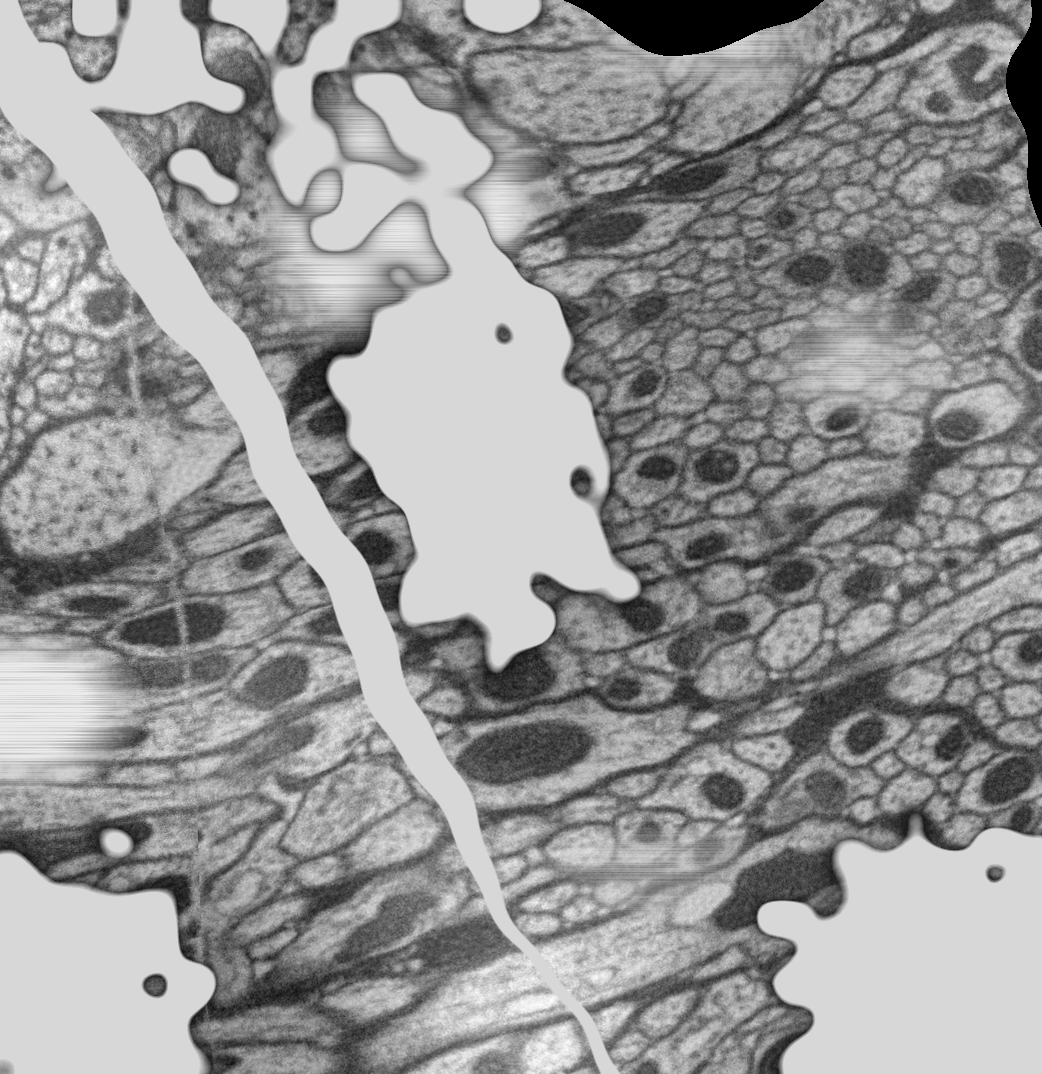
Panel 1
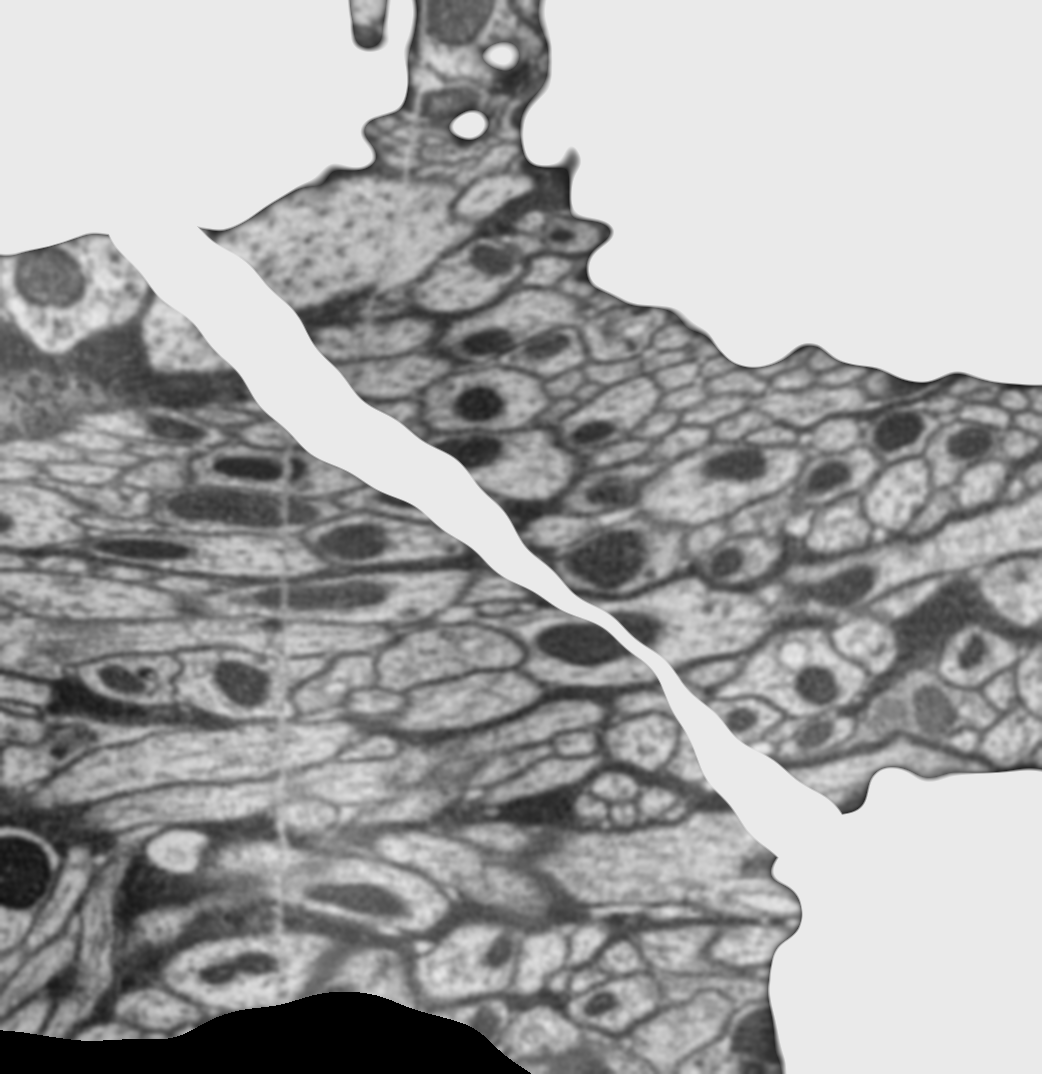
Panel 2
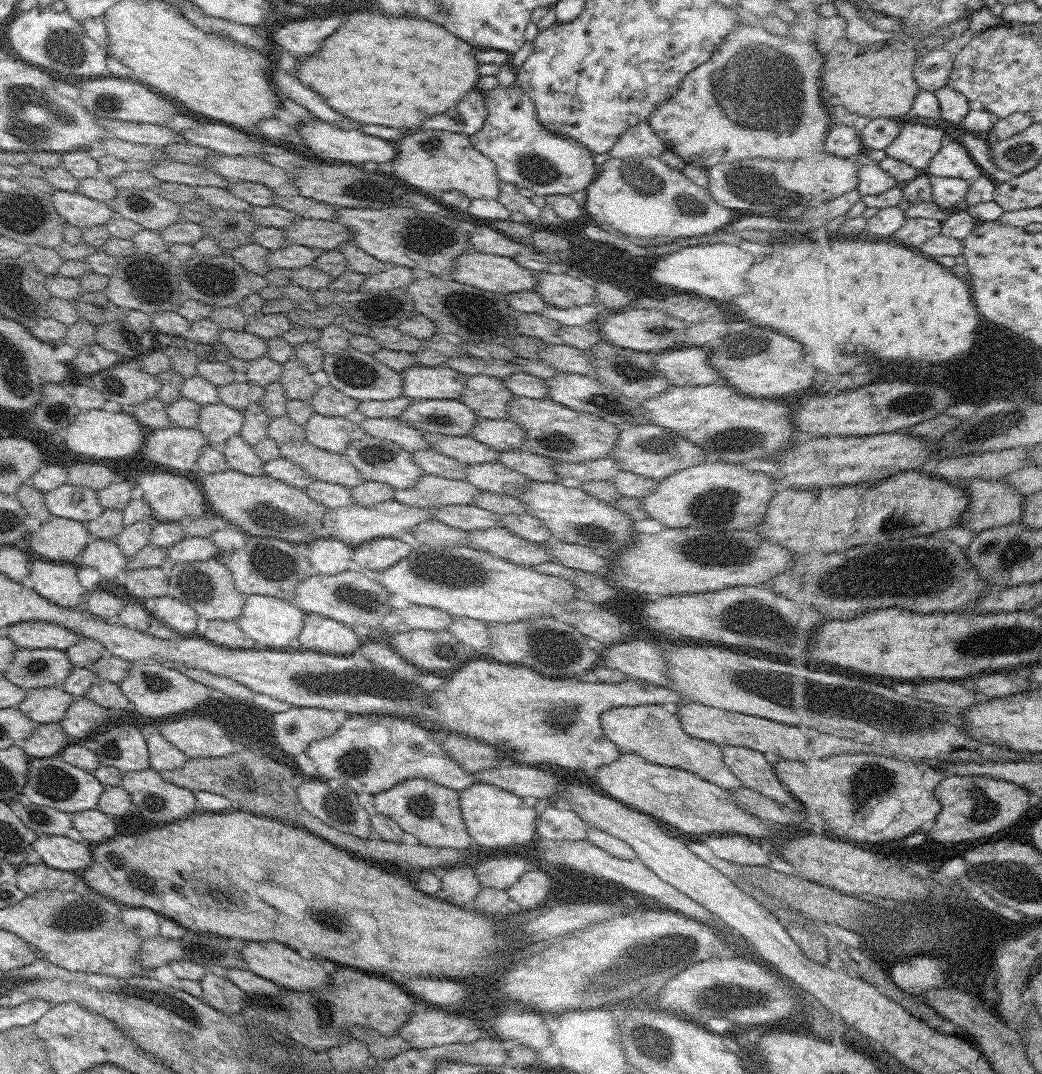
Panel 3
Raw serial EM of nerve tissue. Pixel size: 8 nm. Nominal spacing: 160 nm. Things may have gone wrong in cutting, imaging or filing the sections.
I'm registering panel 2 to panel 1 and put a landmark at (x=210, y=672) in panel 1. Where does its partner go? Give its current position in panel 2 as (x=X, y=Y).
(x=306, y=515)

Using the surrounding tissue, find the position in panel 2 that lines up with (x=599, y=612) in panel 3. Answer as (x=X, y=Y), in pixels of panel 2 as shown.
(x=537, y=521)

